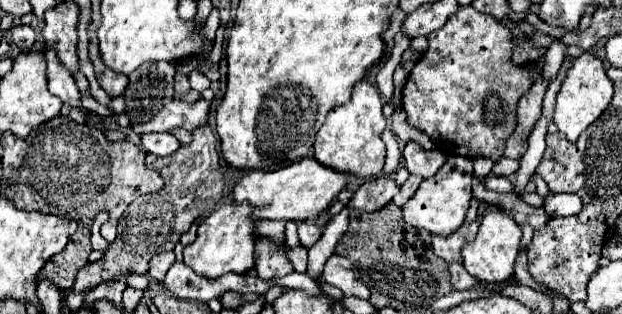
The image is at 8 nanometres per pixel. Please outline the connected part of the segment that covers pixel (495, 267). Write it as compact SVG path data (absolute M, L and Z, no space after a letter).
M491 209L489 213L485 213L481 217L481 225L479 225L479 233L477 233L475 241L463 245L463 265L479 281L487 281L487 283L505 281L513 275L513 267L515 267L515 259L517 259L517 251L519 251L519 241L521 241L519 225L503 211Z

